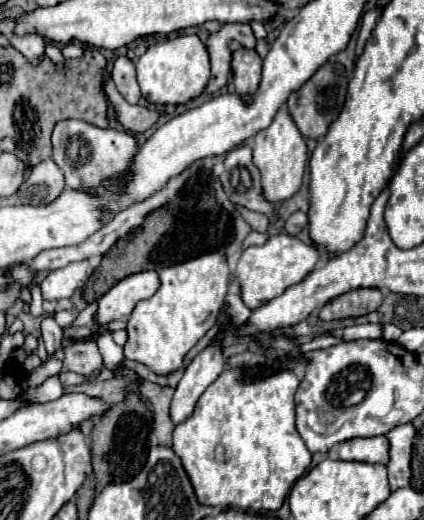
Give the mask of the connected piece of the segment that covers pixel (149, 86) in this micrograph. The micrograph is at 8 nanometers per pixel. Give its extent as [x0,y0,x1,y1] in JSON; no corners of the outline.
[135,35,209,105]

